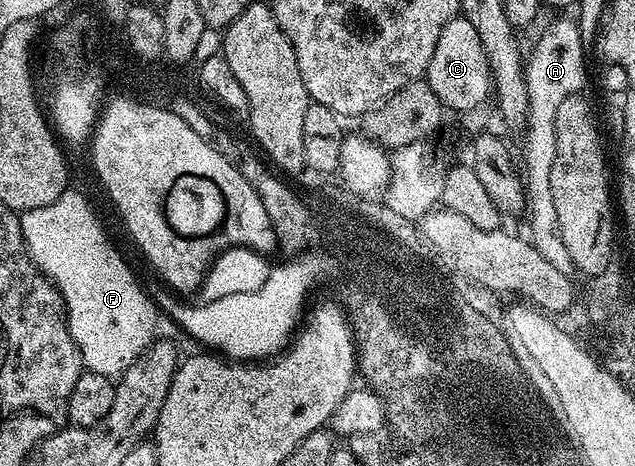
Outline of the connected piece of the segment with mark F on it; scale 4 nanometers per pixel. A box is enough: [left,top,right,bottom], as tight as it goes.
[20,192,159,378]

